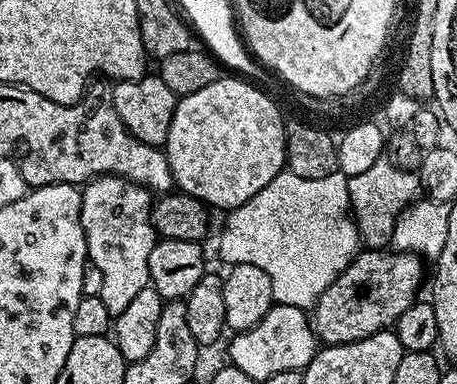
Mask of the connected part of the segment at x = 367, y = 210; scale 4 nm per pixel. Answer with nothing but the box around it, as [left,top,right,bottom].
[347,157,420,249]

